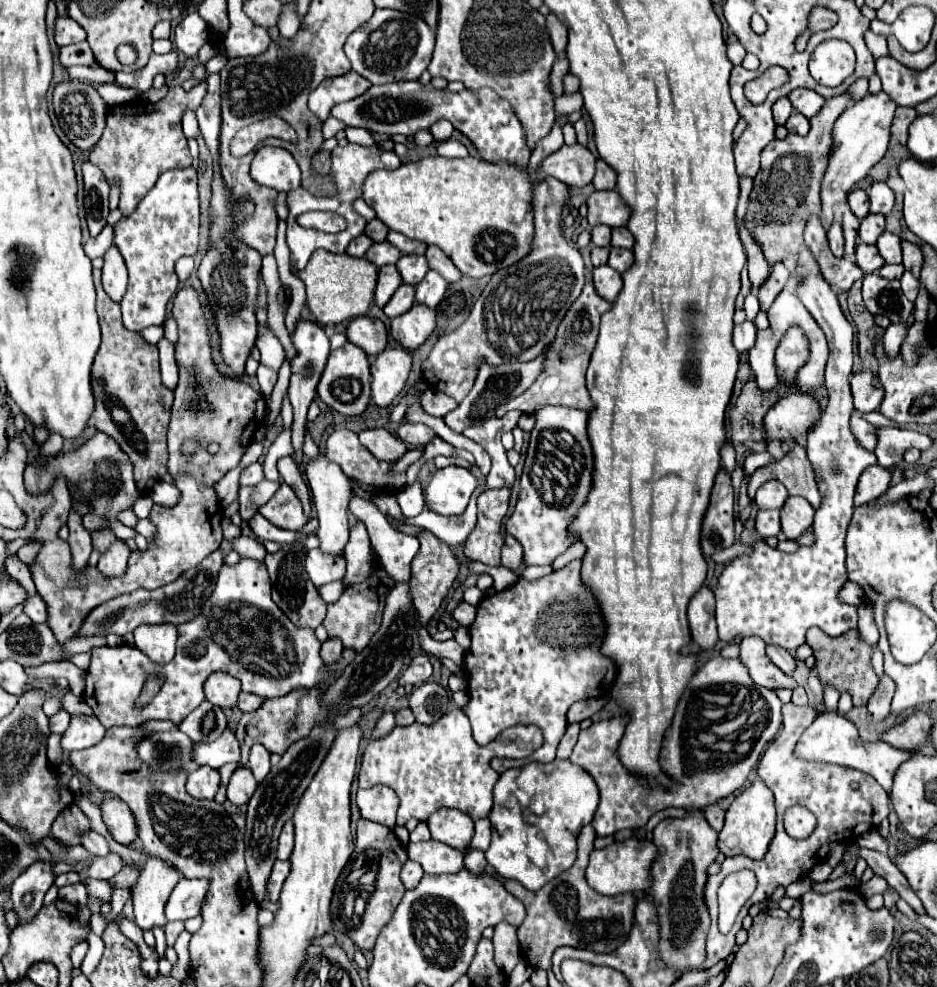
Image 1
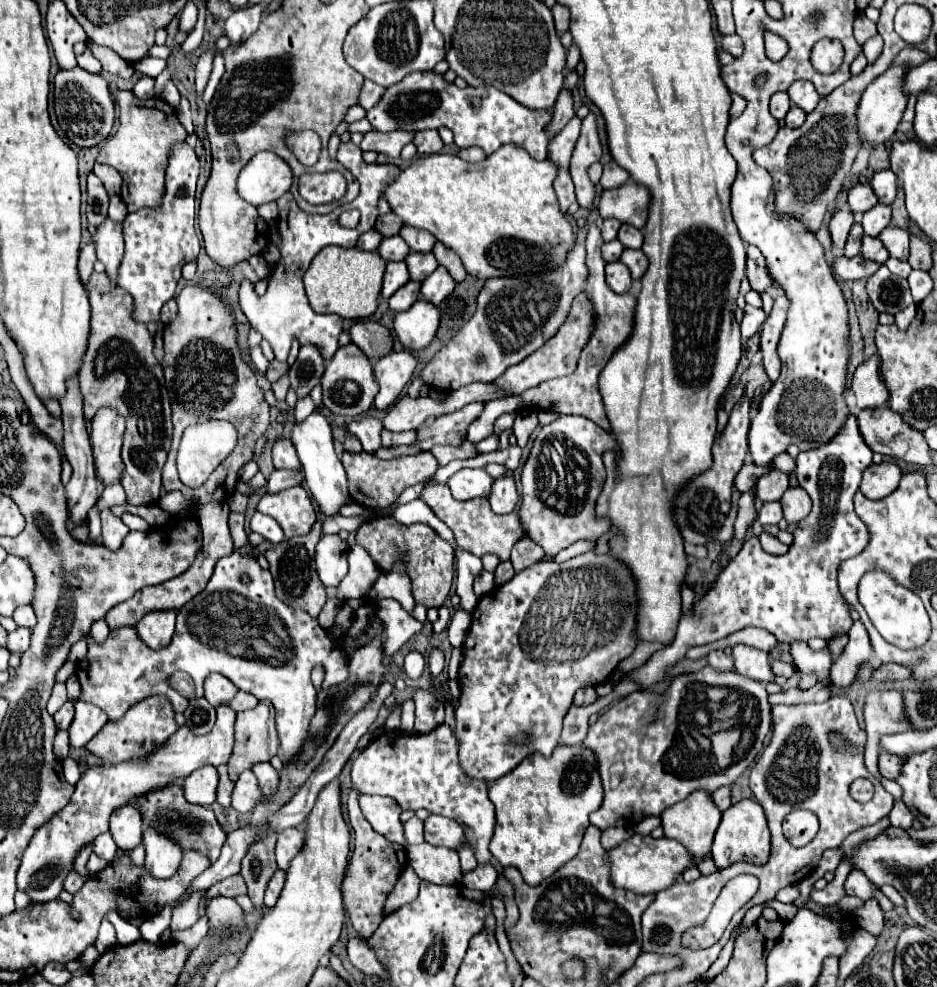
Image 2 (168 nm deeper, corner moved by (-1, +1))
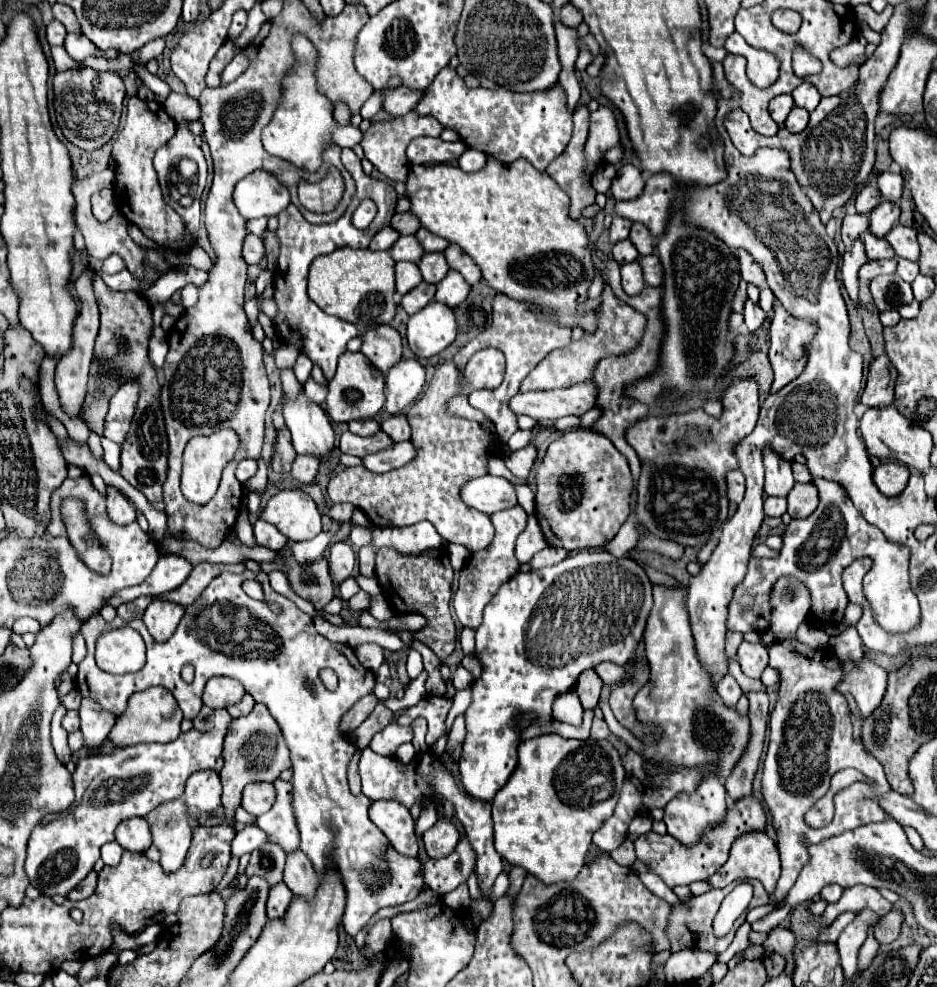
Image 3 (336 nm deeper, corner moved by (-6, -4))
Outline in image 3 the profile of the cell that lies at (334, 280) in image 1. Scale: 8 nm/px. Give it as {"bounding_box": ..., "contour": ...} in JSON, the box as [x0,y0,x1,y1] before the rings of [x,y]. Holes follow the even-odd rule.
{"bounding_box":[309,247,397,329],"contour":[[[341,247],[329,255],[321,255],[309,269],[309,297],[327,315],[349,321],[357,327],[373,329],[393,319],[397,307],[395,295],[395,263],[389,251],[369,251]]]}

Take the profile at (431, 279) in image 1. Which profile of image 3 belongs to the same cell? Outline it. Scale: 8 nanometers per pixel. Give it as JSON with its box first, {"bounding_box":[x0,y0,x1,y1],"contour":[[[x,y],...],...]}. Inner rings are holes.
{"bounding_box":[435,271,469,307],"contour":[[[449,271],[445,275],[443,281],[437,283],[437,293],[435,293],[435,301],[441,301],[449,307],[457,307],[465,301],[465,297],[469,295],[469,285],[465,283],[465,279],[461,277],[461,273],[457,271]]]}

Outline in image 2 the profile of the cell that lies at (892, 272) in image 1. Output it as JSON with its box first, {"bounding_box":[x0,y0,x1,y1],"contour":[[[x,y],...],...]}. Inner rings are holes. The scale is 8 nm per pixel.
{"bounding_box":[886,258,912,278],"contour":[[[888,258],[888,260],[886,260],[886,266],[888,266],[888,270],[890,270],[892,274],[902,276],[902,278],[908,278],[908,274],[912,272],[912,268],[910,268],[908,262],[904,262],[904,260],[896,260],[896,258]]]}

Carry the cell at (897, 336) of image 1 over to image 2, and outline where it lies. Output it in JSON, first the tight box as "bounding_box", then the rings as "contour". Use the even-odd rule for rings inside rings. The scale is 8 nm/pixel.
{"bounding_box":[896,304,916,328],"contour":[[[916,304],[906,306],[904,310],[900,310],[900,312],[896,314],[896,326],[898,326],[898,328],[908,328],[908,324],[910,324],[912,318],[914,318],[914,314],[916,314]]]}

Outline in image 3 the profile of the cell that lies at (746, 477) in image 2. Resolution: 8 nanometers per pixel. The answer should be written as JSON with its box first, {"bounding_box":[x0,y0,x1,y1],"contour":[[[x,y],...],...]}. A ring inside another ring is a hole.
{"bounding_box":[727,471,745,503],"contour":[[[731,471],[727,475],[727,495],[731,501],[739,503],[745,495],[745,477],[741,477],[741,471]]]}

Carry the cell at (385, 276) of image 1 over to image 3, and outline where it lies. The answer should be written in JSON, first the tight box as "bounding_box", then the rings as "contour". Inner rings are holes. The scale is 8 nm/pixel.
{"bounding_box":[395,261,423,295],"contour":[[[399,261],[395,265],[395,285],[397,285],[397,293],[399,295],[409,293],[421,281],[423,281],[423,277],[421,277],[421,273],[417,269],[417,263]]]}

